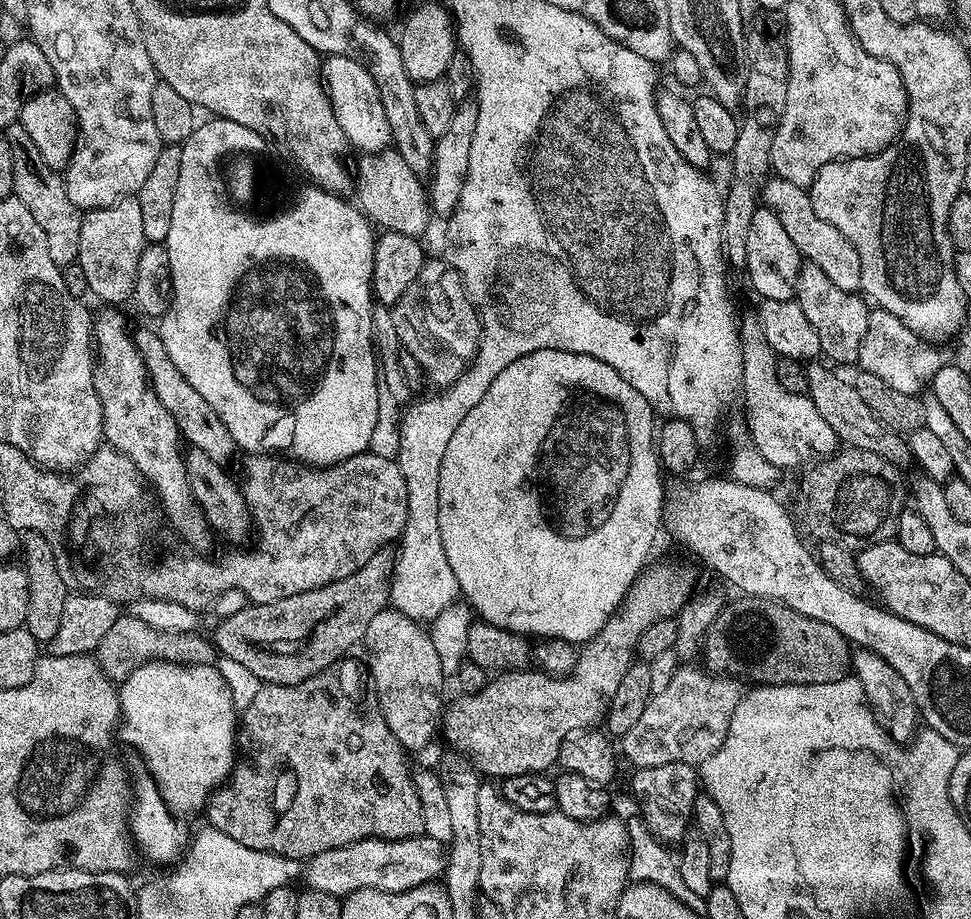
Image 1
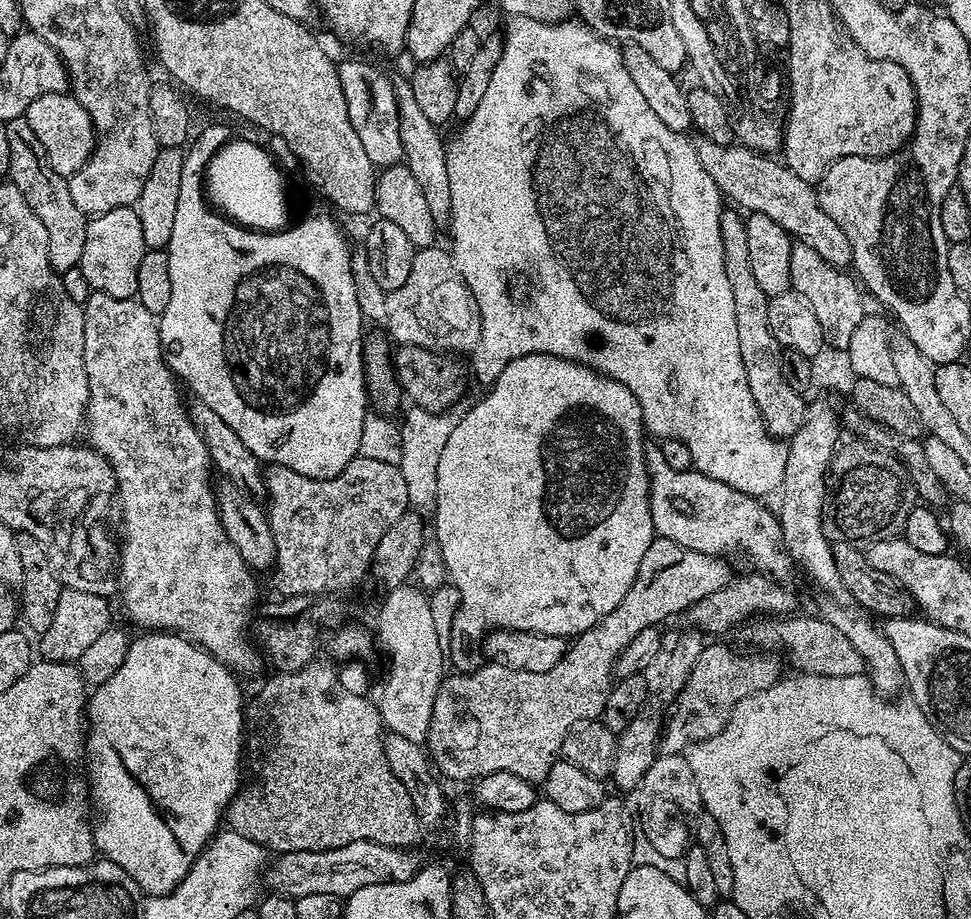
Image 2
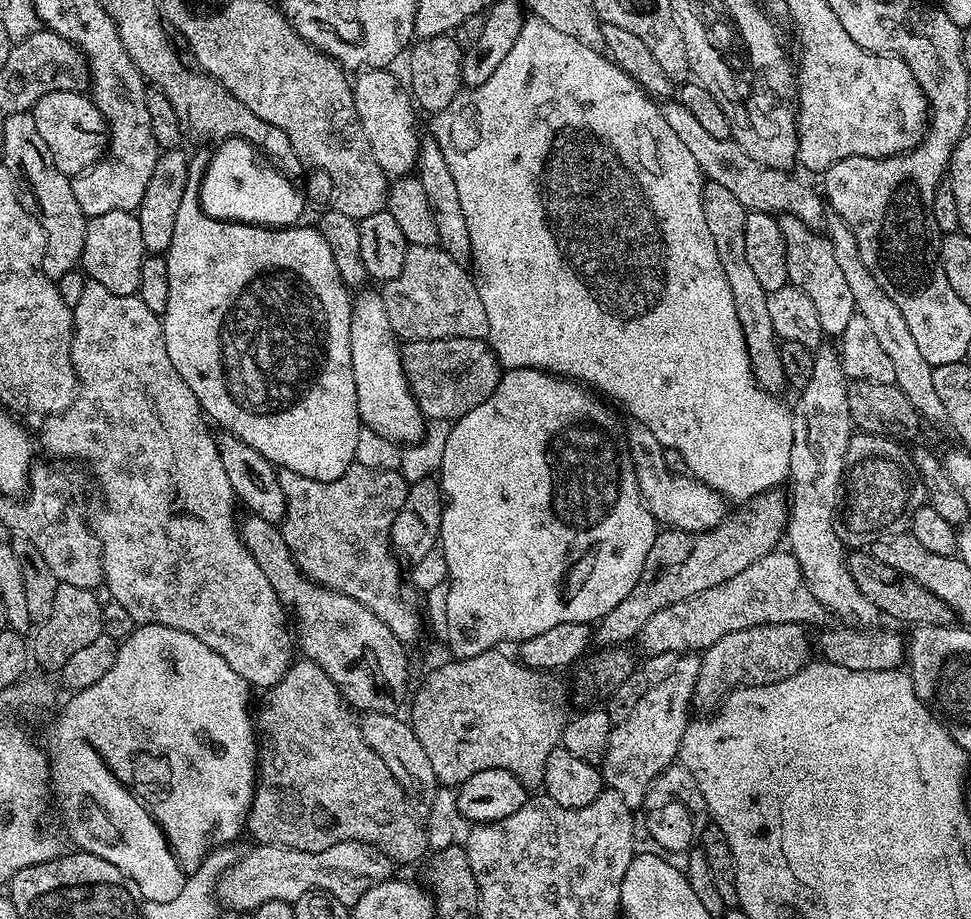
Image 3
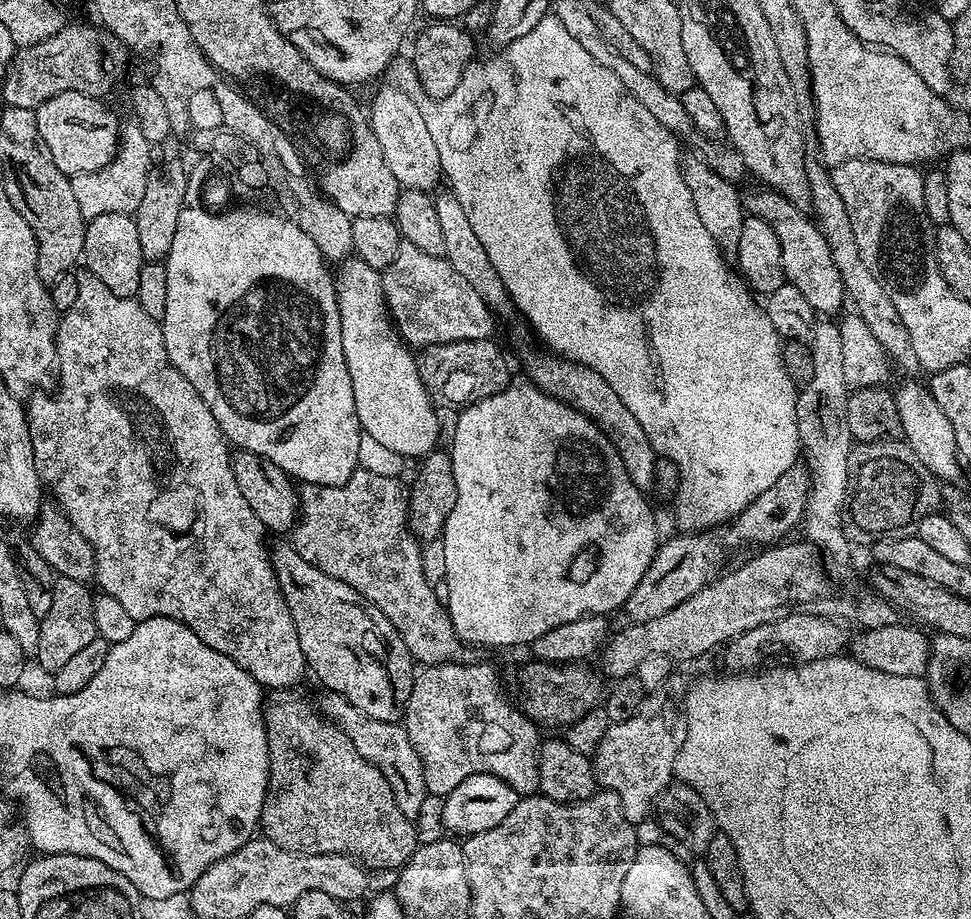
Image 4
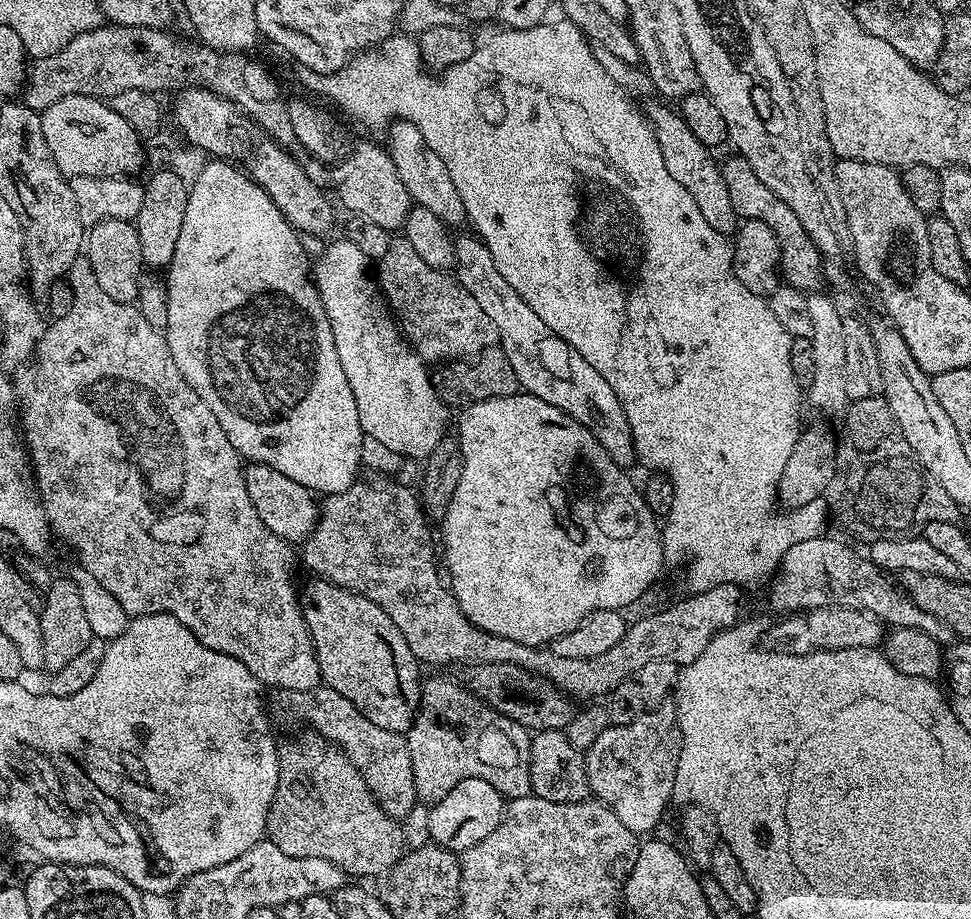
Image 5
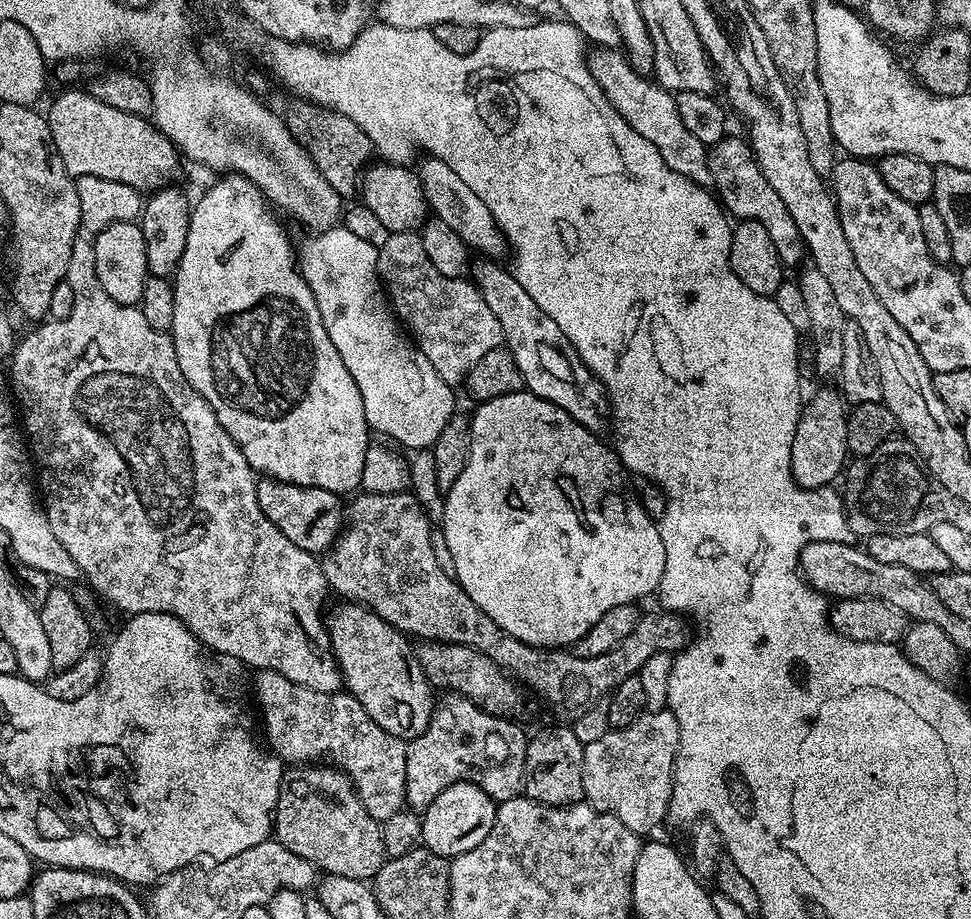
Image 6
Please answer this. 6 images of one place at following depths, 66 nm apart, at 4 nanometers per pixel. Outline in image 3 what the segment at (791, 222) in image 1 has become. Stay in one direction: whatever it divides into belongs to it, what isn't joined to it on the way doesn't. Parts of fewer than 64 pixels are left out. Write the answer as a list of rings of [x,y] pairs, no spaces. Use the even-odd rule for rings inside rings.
[[[679,100],[671,101],[663,107],[662,114],[670,125],[670,130],[681,139],[682,146],[689,150],[694,160],[698,162],[700,172],[711,183],[723,186],[730,190],[738,202],[748,212],[770,212],[793,216],[803,222],[808,228],[819,229],[826,220],[826,204],[821,193],[812,188],[807,188],[800,180],[795,180],[791,171],[762,167],[755,162],[746,150],[742,150],[735,140],[731,138],[718,139],[707,133],[696,121],[694,114],[682,106]]]

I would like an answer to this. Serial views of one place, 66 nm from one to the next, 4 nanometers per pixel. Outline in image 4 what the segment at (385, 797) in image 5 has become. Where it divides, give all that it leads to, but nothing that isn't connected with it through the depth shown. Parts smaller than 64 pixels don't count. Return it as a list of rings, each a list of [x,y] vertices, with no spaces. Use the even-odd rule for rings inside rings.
[[[327,690],[321,691],[321,693],[320,700],[318,699],[320,711],[343,730],[346,738],[350,738],[350,742],[354,742],[354,750],[358,750],[358,754],[362,754],[362,758],[366,758],[366,762],[370,762],[374,766],[378,766],[378,770],[382,770],[386,782],[390,782],[390,790],[394,790],[394,798],[398,802],[402,814],[416,818],[416,815],[424,808],[424,800],[429,799],[428,787],[424,777],[424,767],[418,758],[418,750],[414,750],[403,723],[391,724],[382,722],[378,718],[370,718],[366,714],[362,714],[362,710],[355,708],[342,694]]]

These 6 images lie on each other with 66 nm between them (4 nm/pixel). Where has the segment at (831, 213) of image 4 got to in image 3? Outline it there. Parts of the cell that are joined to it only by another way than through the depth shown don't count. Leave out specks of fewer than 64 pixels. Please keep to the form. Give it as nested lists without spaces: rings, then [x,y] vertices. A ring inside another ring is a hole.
[[[835,214],[829,215],[826,220],[826,237],[832,243],[834,259],[838,262],[838,267],[842,270],[842,275],[846,278],[846,283],[850,285],[850,290],[854,294],[856,311],[874,330],[882,351],[890,358],[890,363],[894,365],[894,378],[896,385],[910,398],[910,406],[925,421],[932,424],[943,425],[946,421],[946,410],[942,406],[942,401],[938,399],[938,393],[934,390],[933,367],[926,358],[922,358],[922,353],[918,351],[918,345],[914,343],[914,338],[910,334],[910,329],[906,326],[906,318],[902,318],[902,310],[894,306],[894,301],[886,298],[886,290],[874,282],[874,276],[870,270],[866,270],[866,262],[862,262],[862,254],[858,254],[858,244],[854,234],[844,219]]]

